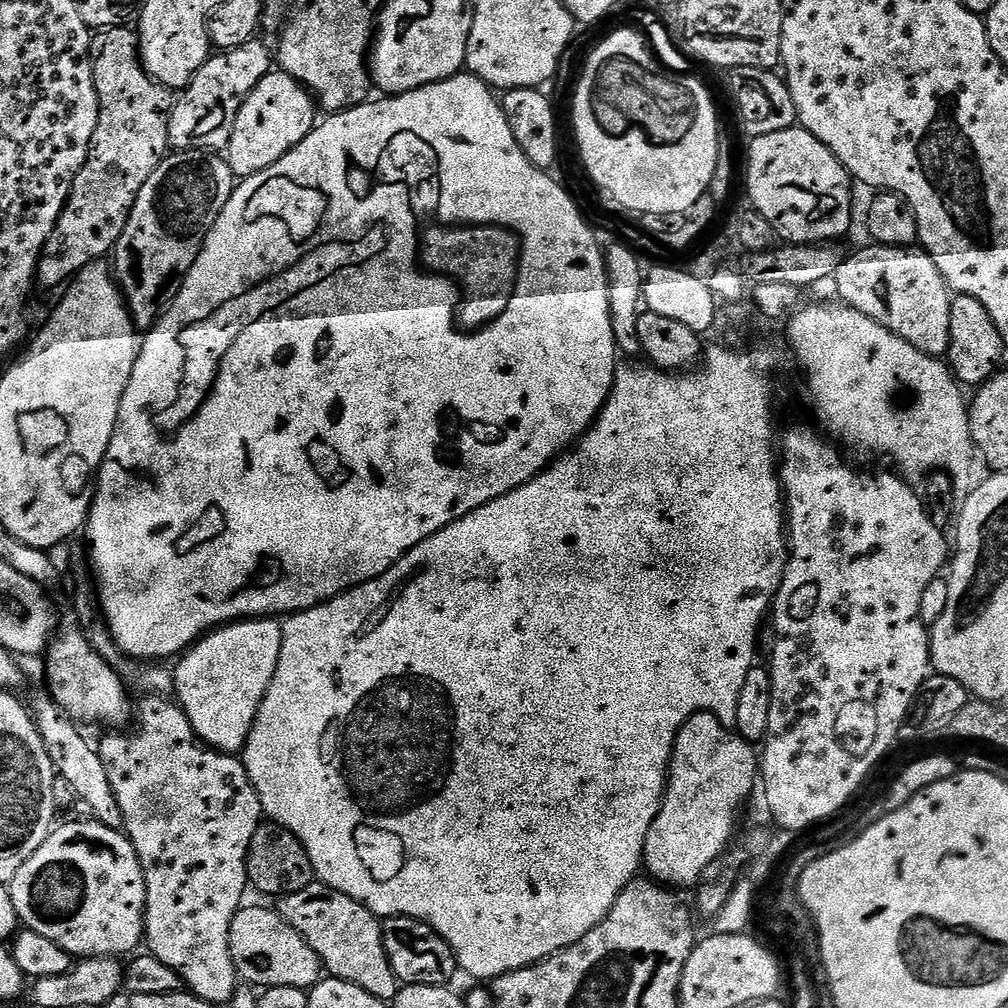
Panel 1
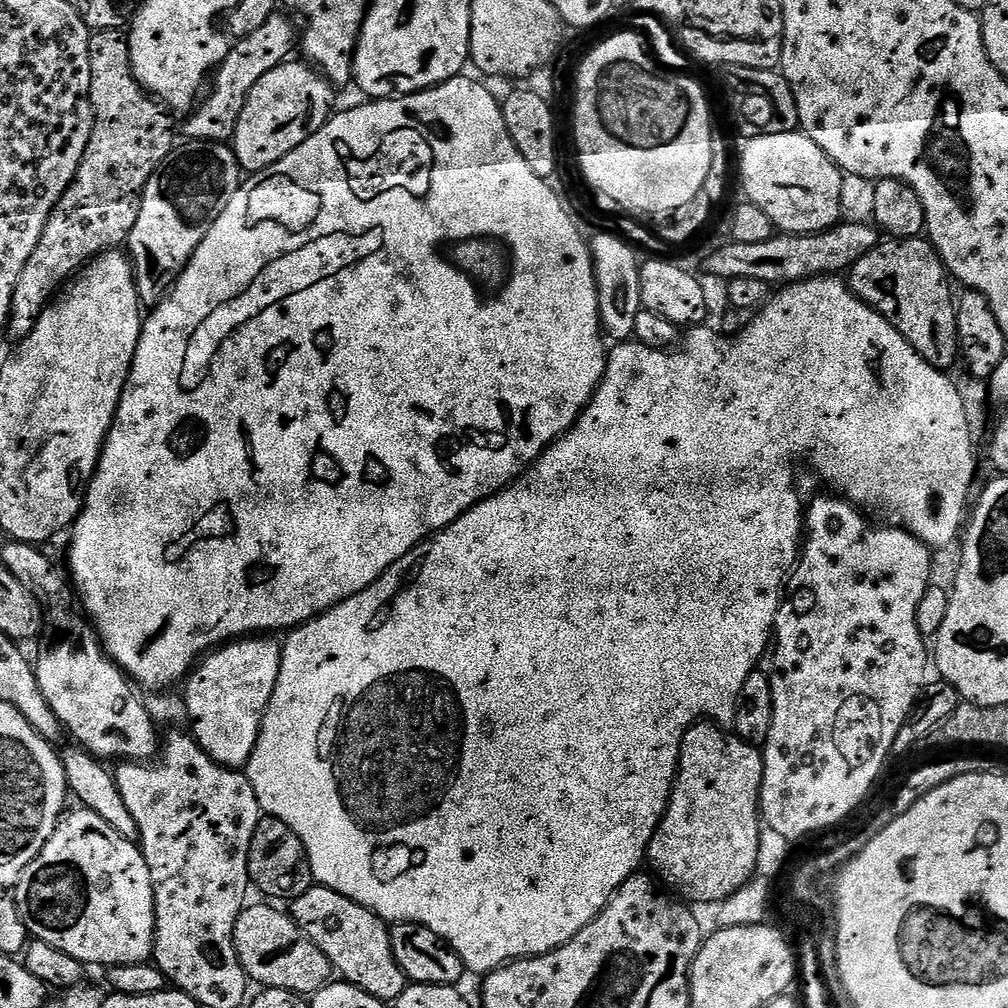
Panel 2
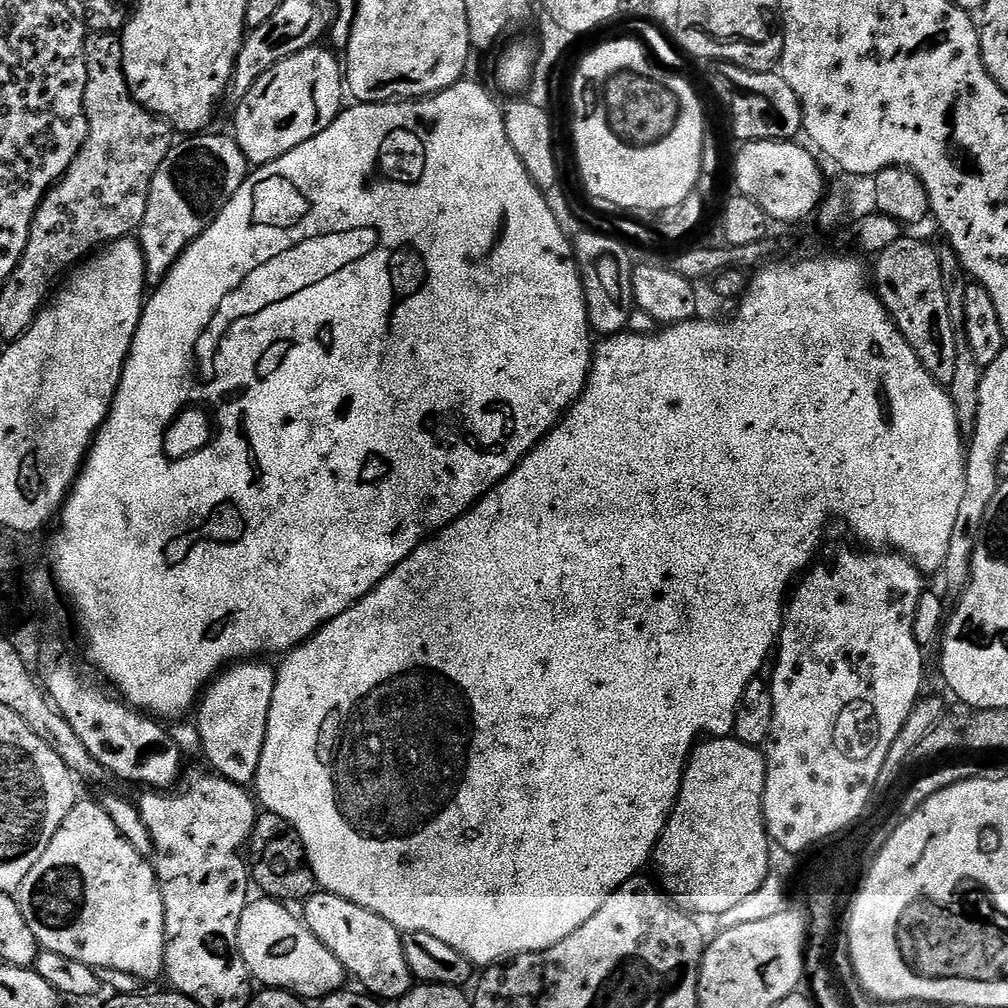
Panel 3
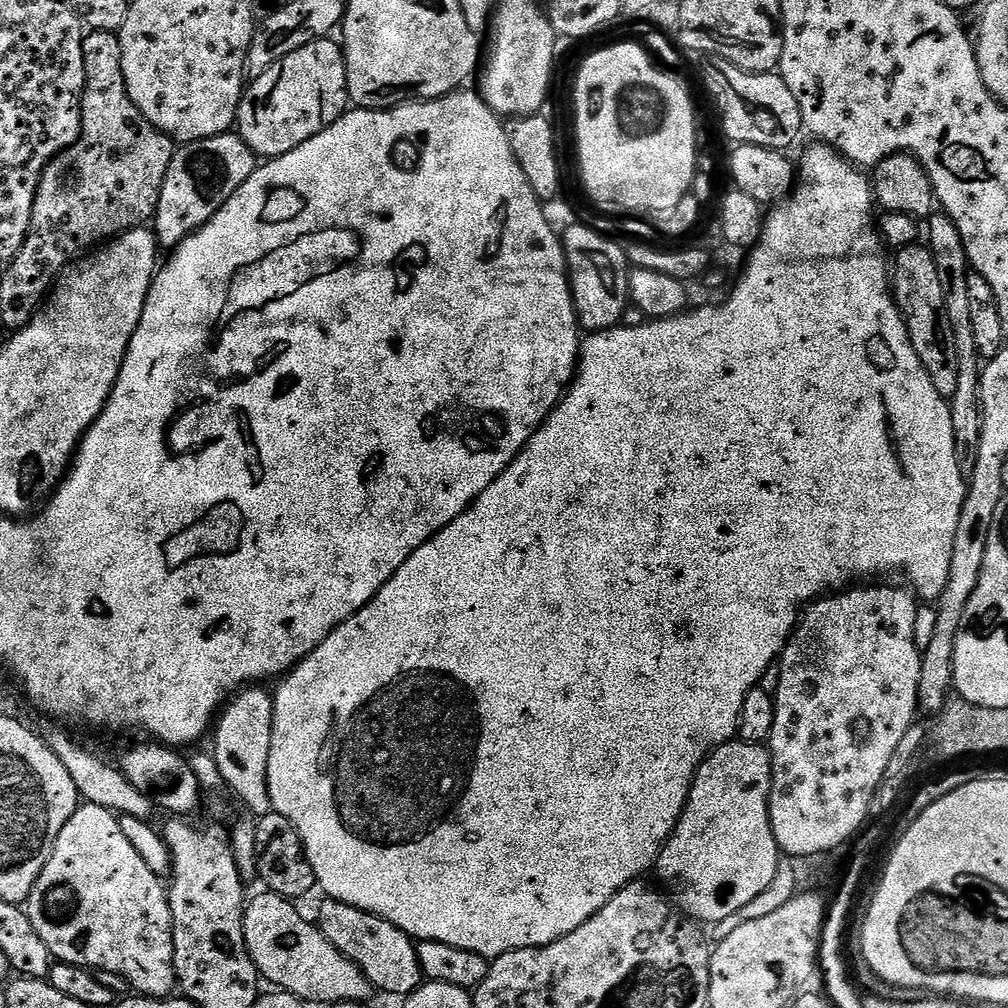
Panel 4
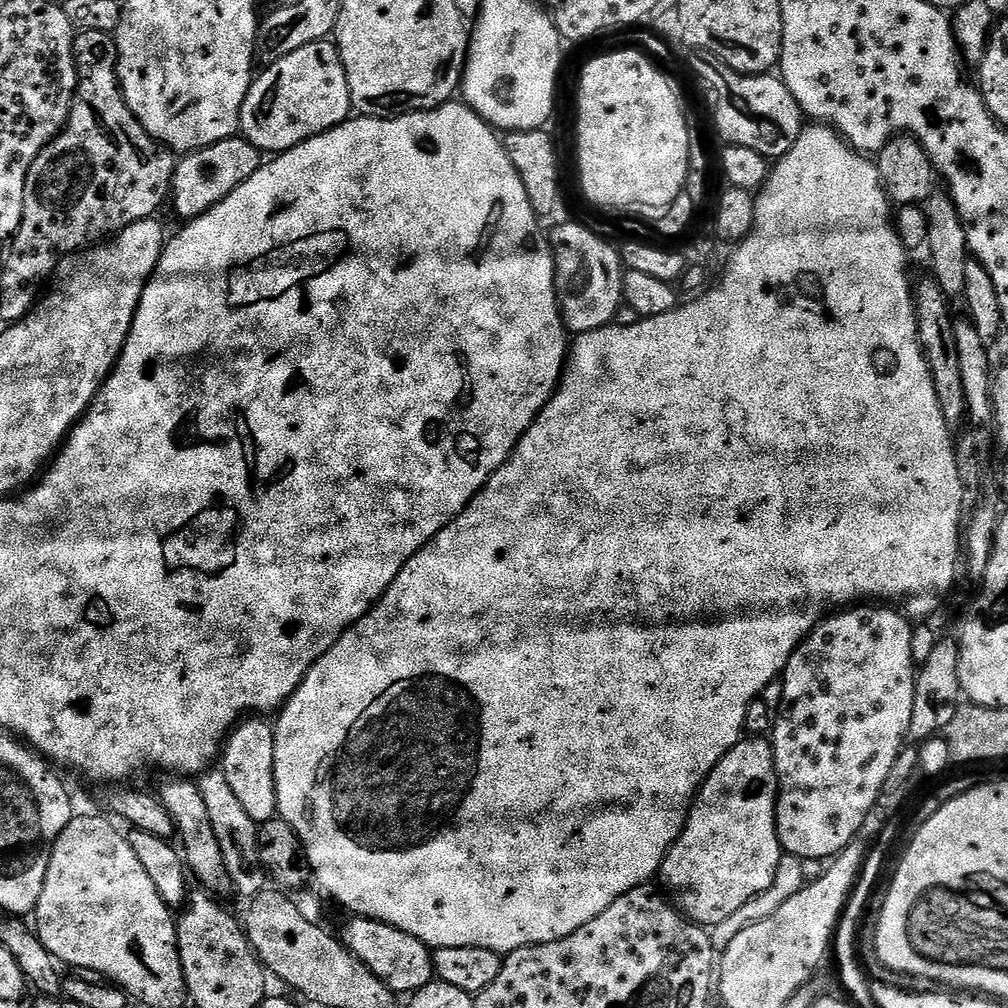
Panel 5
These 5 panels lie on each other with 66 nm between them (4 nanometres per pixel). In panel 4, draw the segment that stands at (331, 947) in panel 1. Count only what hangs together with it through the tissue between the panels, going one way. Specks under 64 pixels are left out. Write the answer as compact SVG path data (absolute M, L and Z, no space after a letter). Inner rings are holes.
M331 898L321 901L318 919L320 932L343 956L359 966L373 989L380 991L381 988L392 996L403 998L420 987L425 975L420 969L413 937L406 935L398 926L352 904L343 904L341 900Z

